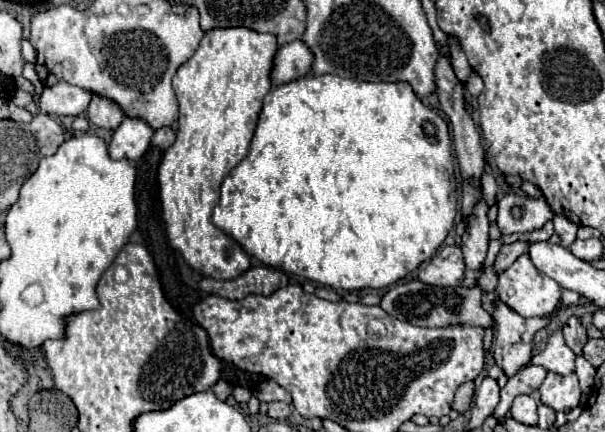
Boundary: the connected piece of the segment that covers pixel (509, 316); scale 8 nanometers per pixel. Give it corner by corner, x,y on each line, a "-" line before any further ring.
503,301
495,303
495,365
503,369
507,377
513,377
531,359
533,335
549,323
549,317
521,317
509,309

